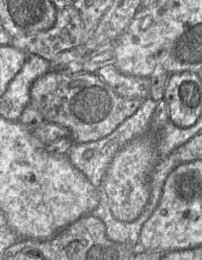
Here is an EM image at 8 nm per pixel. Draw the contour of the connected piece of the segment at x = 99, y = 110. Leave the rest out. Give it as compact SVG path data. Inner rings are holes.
M47 72L30 87L30 104L37 108L46 122L56 123L69 130L76 144L101 139L132 116L144 99L125 98L117 94L96 73L65 75Z

